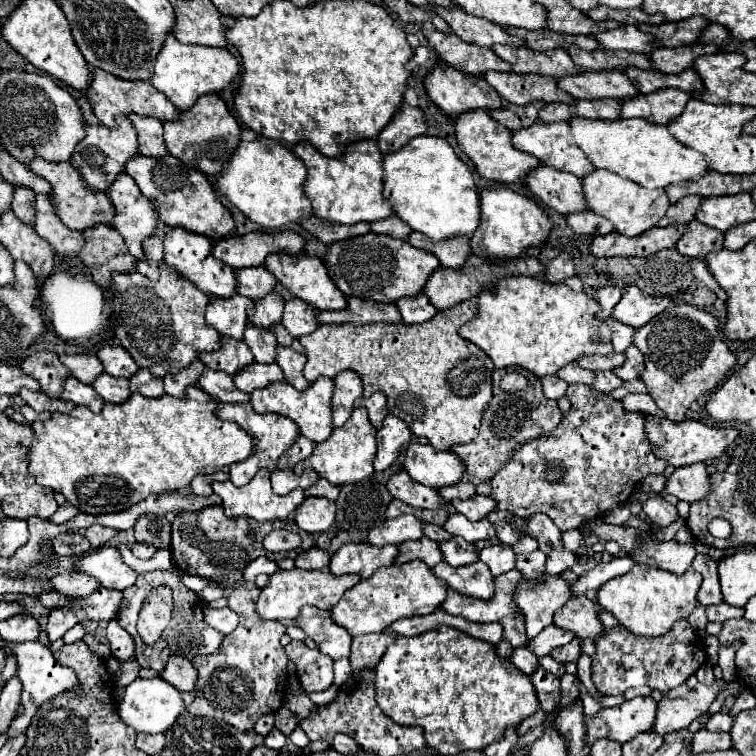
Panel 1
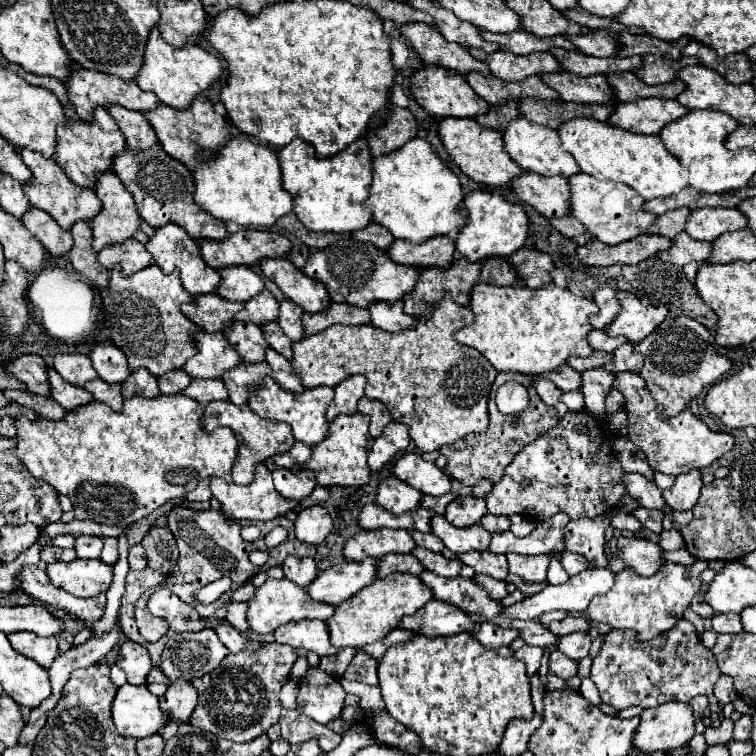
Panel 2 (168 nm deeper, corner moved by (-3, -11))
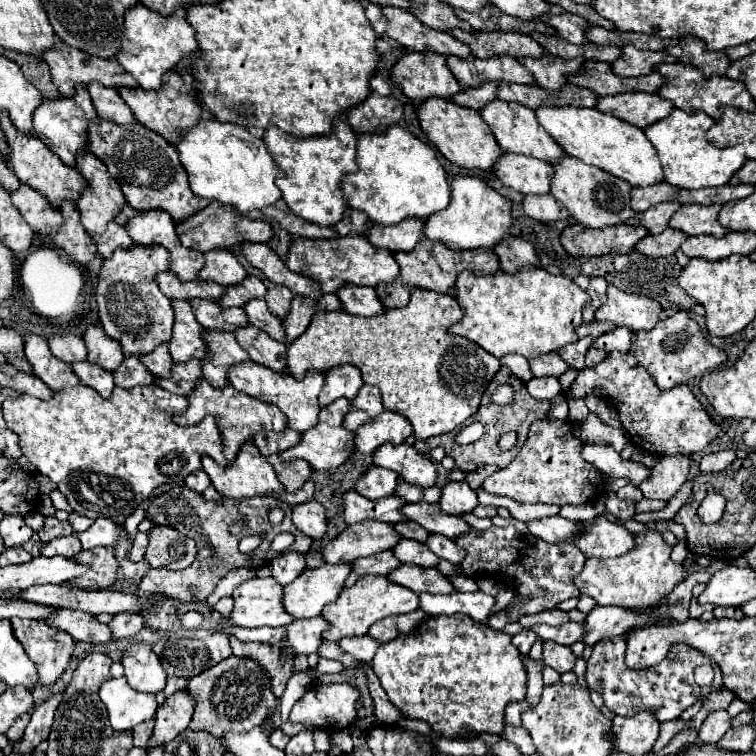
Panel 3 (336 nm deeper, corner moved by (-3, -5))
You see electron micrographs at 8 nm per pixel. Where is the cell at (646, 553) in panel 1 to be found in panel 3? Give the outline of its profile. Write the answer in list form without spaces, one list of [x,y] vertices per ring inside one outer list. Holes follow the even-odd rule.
[[[601,517],[599,521],[593,521],[591,529],[587,529],[575,545],[587,559],[609,559],[631,551],[635,547],[635,537],[625,527]]]

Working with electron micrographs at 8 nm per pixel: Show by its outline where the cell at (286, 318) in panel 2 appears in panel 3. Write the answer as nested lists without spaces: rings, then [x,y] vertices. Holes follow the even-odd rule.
[[[273,285],[273,287],[267,291],[265,301],[267,301],[269,309],[271,309],[277,317],[287,317],[287,313],[291,311],[293,293],[291,293],[285,285]]]

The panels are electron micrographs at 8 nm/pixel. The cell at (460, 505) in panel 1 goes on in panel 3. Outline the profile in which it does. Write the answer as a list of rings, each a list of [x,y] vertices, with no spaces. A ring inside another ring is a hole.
[[[451,481],[443,487],[443,495],[439,499],[439,507],[443,513],[465,515],[471,513],[477,505],[477,493],[465,481]]]

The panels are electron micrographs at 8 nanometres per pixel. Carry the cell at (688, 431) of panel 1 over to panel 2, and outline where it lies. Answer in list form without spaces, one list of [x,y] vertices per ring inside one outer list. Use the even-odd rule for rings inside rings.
[[[623,371],[623,373],[615,375],[613,387],[625,397],[625,411],[629,415],[627,417],[629,439],[645,453],[647,463],[655,471],[663,471],[669,475],[681,475],[681,473],[689,473],[691,469],[709,467],[715,459],[719,459],[723,453],[727,453],[735,443],[733,435],[711,431],[689,409],[681,411],[675,417],[665,419],[665,415],[661,415],[657,411],[655,401],[651,399],[649,391],[645,389],[645,383],[639,377],[639,373]]]

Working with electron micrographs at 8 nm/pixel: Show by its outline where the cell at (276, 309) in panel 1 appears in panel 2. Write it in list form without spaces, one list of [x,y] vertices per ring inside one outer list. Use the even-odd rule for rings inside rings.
[[[265,289],[259,295],[255,295],[255,299],[249,299],[243,307],[243,311],[239,311],[239,315],[235,315],[237,321],[245,321],[245,323],[269,323],[269,321],[277,321],[279,315],[279,303],[277,299]]]

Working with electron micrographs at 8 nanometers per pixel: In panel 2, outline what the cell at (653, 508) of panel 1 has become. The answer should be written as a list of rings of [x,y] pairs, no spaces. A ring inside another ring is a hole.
[[[623,473],[623,485],[627,487],[627,493],[647,509],[663,509],[665,501],[661,497],[661,489],[655,485],[655,481],[647,479],[639,473]]]

